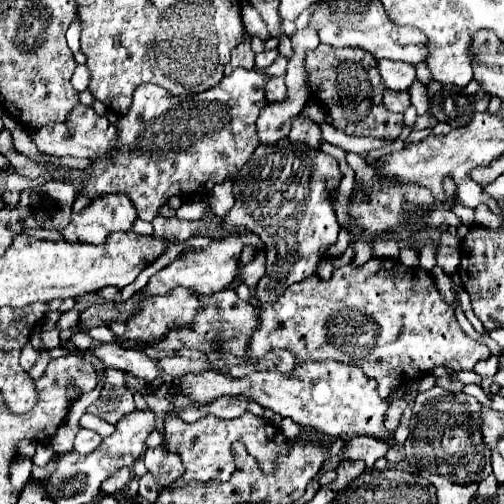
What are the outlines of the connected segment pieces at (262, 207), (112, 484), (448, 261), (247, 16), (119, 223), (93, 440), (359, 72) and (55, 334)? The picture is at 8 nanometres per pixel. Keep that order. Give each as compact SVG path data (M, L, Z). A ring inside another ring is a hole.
M288 138L278 144L260 144L254 156L244 164L234 182L236 204L226 214L224 222L234 228L250 228L266 246L268 270L256 286L260 300L276 300L282 288L312 276L320 260L328 254L330 246L338 238L340 224L334 214L334 206L326 200L324 188L340 182L338 162L324 152L308 150L300 144L292 144Z
M118 470L114 476L110 476L110 478L106 478L106 480L102 482L102 490L104 490L106 494L116 494L116 492L120 492L128 482L130 482L130 470Z
M436 244L436 264L446 272L446 274L454 274L460 266L460 252L458 248L452 246L444 246L444 244Z
M242 4L242 20L244 20L246 30L248 30L252 36L260 36L262 40L268 38L266 24L262 22L260 14L256 12L256 8L254 8L252 4Z
M104 194L96 198L82 214L74 214L68 228L62 230L66 242L86 242L86 244L104 244L108 234L112 232L130 232L138 214L134 212L134 204L122 194Z
M80 430L78 432L78 436L74 438L74 452L78 452L78 454L88 454L88 452L92 452L94 448L98 448L102 444L102 436L98 436L96 432L92 432L92 430Z
M320 44L316 50L308 52L306 56L306 72L312 96L318 104L326 106L332 116L332 126L344 134L350 136L374 136L374 138L398 138L402 132L402 114L388 112L382 104L382 92L386 86L382 84L376 60L368 52L358 52L358 48L330 48L326 44Z
M52 328L48 332L42 332L42 344L44 348L56 348L61 344L60 331L58 328Z

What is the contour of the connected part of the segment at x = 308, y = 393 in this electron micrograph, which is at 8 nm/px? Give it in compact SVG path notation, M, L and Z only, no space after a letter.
M324 360L324 362L306 362L306 364L296 364L294 372L290 376L282 376L280 372L252 372L252 376L246 378L232 378L222 372L204 372L202 376L184 376L184 380L174 380L176 384L182 386L182 394L194 396L194 400L216 400L226 394L240 394L250 400L256 400L260 406L274 410L280 416L288 416L294 422L298 422L302 428L318 430L324 436L330 438L352 438L354 436L372 436L380 442L388 442L392 438L392 432L384 426L386 412L388 412L388 402L380 398L376 390L376 382L366 378L364 372L358 366L348 366L342 362L334 360Z

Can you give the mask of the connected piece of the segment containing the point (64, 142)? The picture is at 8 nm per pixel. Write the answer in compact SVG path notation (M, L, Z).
M78 104L78 108L70 112L70 120L66 120L66 124L48 124L46 128L42 128L42 132L34 132L34 136L30 138L38 146L38 150L44 154L76 156L76 158L88 158L88 160L96 160L96 158L110 160L110 152L116 150L118 130L104 116L98 116L92 106Z

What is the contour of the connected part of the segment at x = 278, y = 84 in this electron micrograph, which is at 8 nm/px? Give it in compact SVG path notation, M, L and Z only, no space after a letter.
M282 76L272 78L270 84L266 86L266 98L268 98L268 102L282 102L282 100L286 100L286 96L288 96L288 88L284 84L284 78Z

